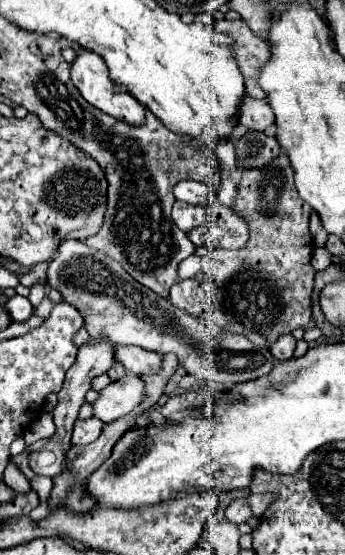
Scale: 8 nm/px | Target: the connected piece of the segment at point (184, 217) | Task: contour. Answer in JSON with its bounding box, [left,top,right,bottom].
[172,201,207,233]

